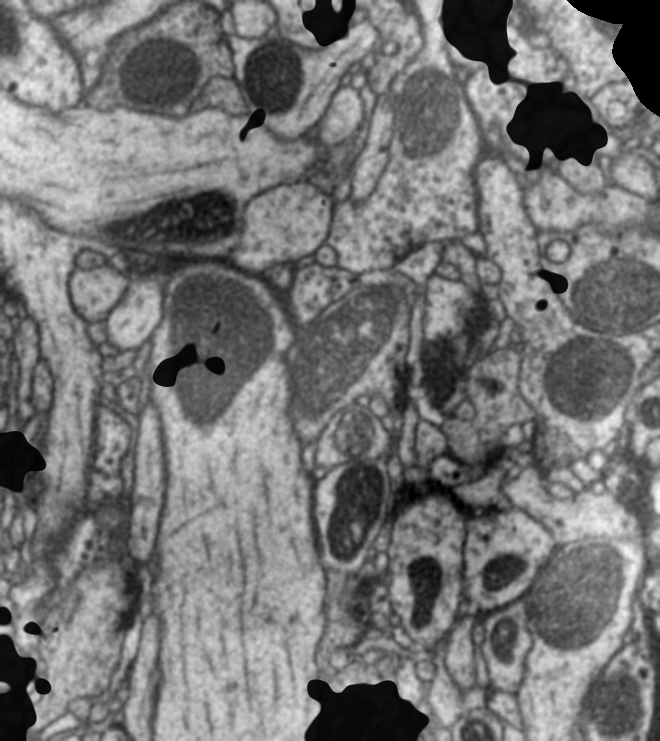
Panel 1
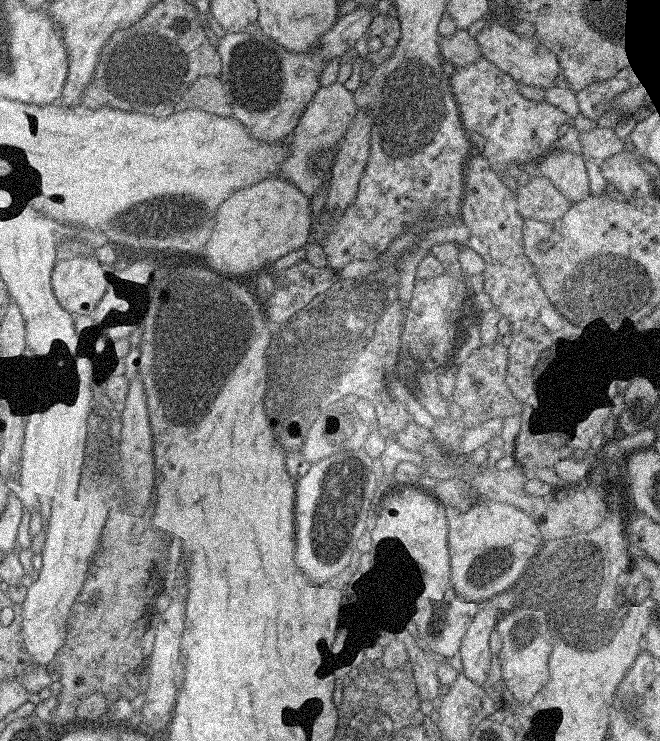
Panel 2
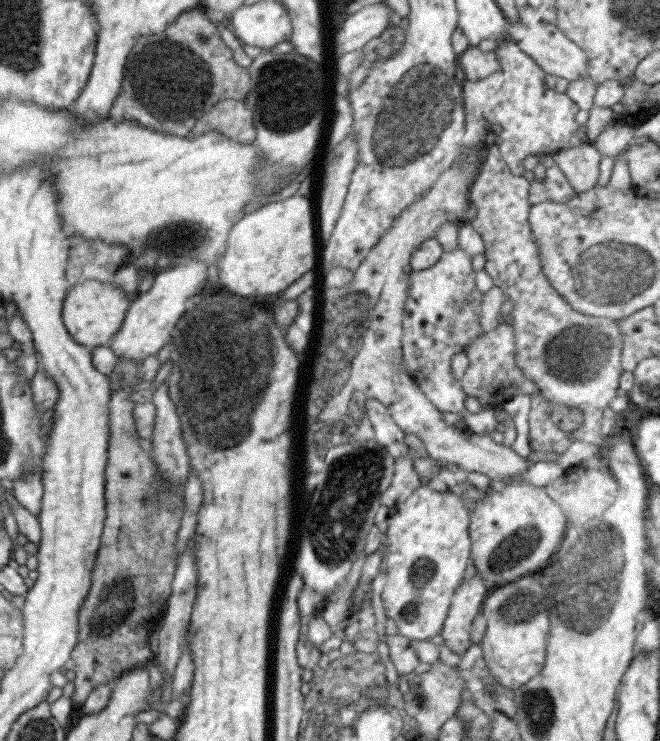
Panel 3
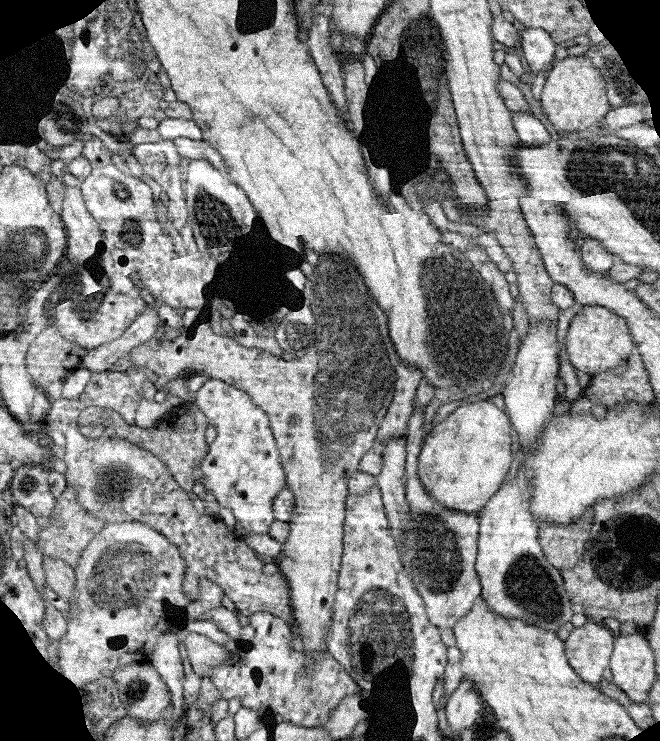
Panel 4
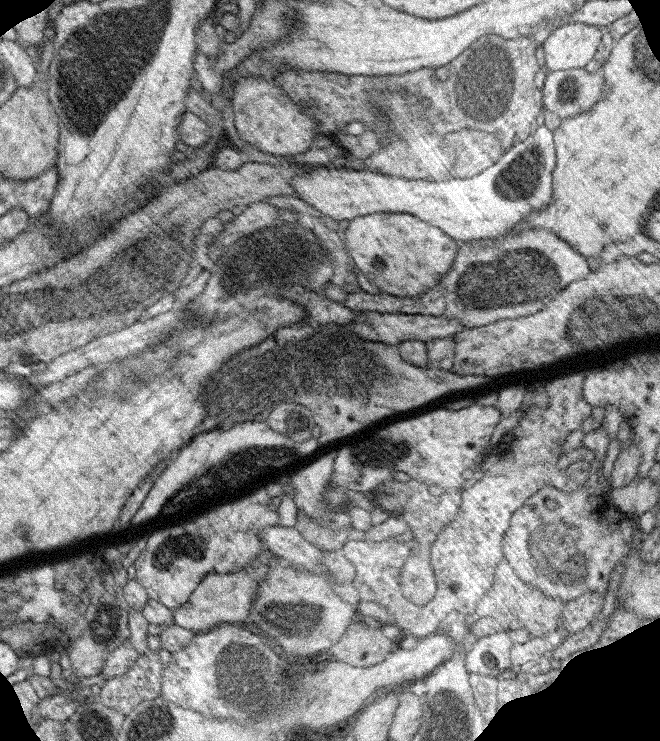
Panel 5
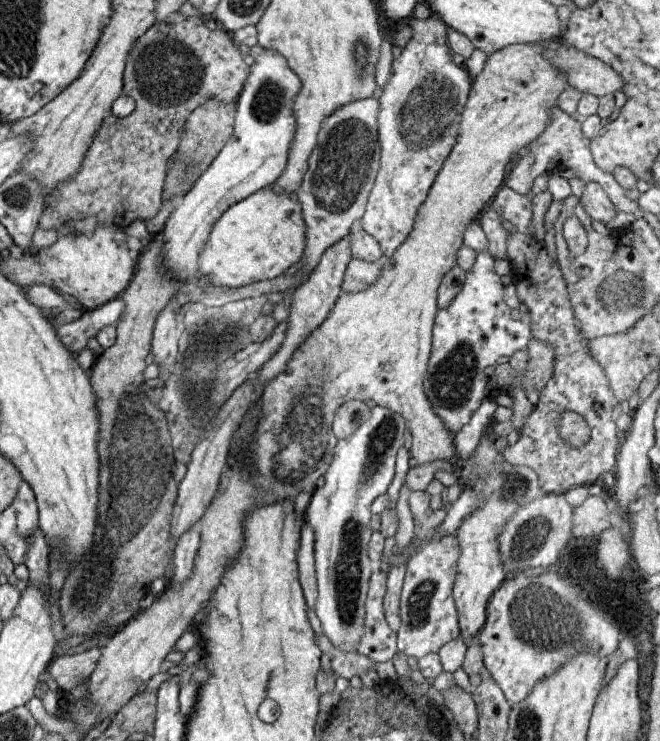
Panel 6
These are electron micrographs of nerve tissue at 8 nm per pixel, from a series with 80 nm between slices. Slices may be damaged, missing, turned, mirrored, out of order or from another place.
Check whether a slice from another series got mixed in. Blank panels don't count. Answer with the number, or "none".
none

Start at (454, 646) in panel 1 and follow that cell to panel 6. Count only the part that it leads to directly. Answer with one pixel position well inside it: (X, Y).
(506, 487)

